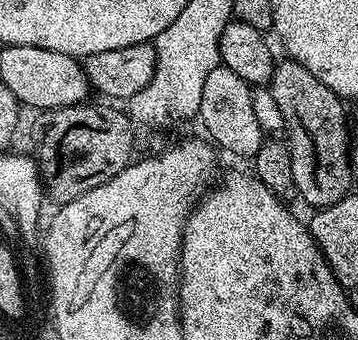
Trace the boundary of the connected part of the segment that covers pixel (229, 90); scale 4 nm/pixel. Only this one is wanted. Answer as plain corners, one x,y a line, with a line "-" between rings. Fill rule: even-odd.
216,65
214,71
206,78
202,87
202,103
198,114
198,121
204,124
207,140
217,150
225,149
236,157
255,158
256,152
262,148
266,140
264,129
260,126
260,117
256,114
256,101
252,98
253,86
246,83
246,79
234,75
234,71
225,65

